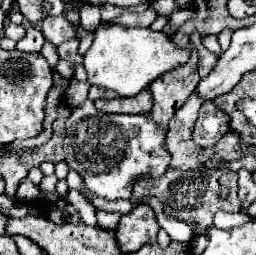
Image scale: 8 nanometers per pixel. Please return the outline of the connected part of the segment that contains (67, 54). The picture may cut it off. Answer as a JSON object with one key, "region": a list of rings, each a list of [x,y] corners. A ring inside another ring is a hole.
{"region":[[[73,38],[73,40],[67,40],[67,42],[59,44],[59,56],[63,60],[73,62],[73,64],[83,64],[83,56],[79,54],[79,40]]]}

